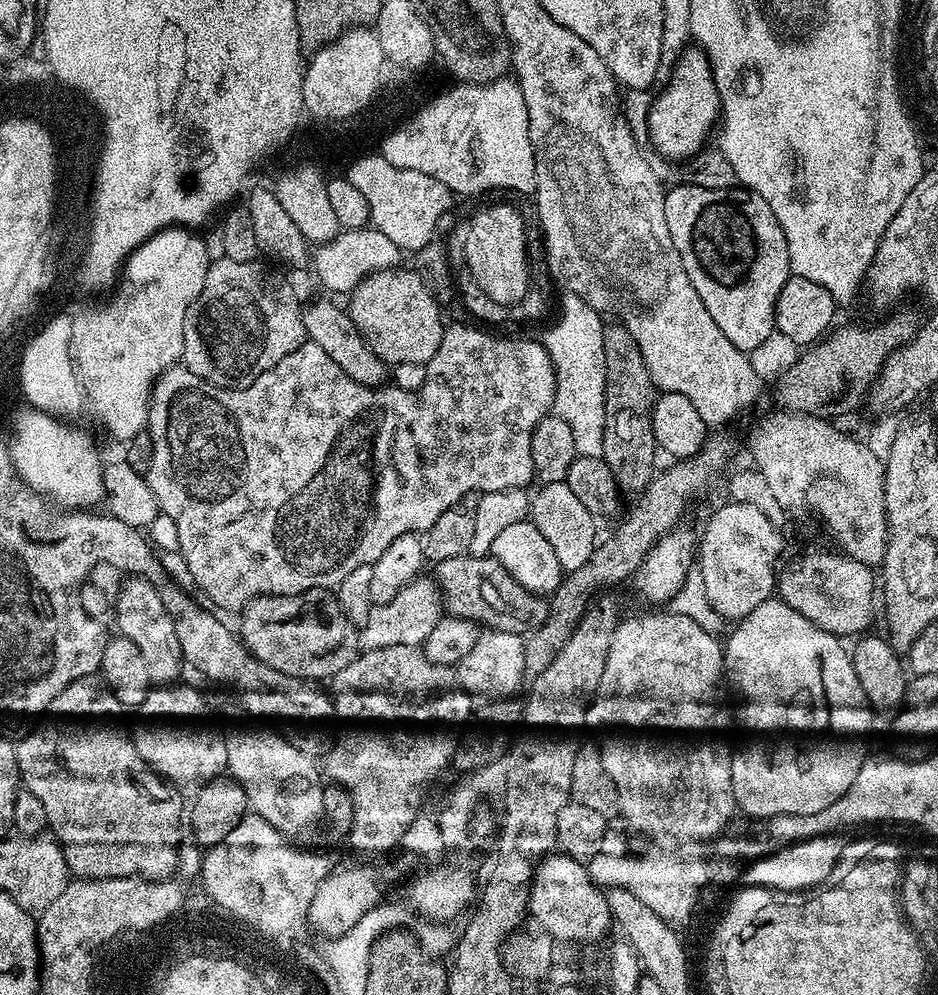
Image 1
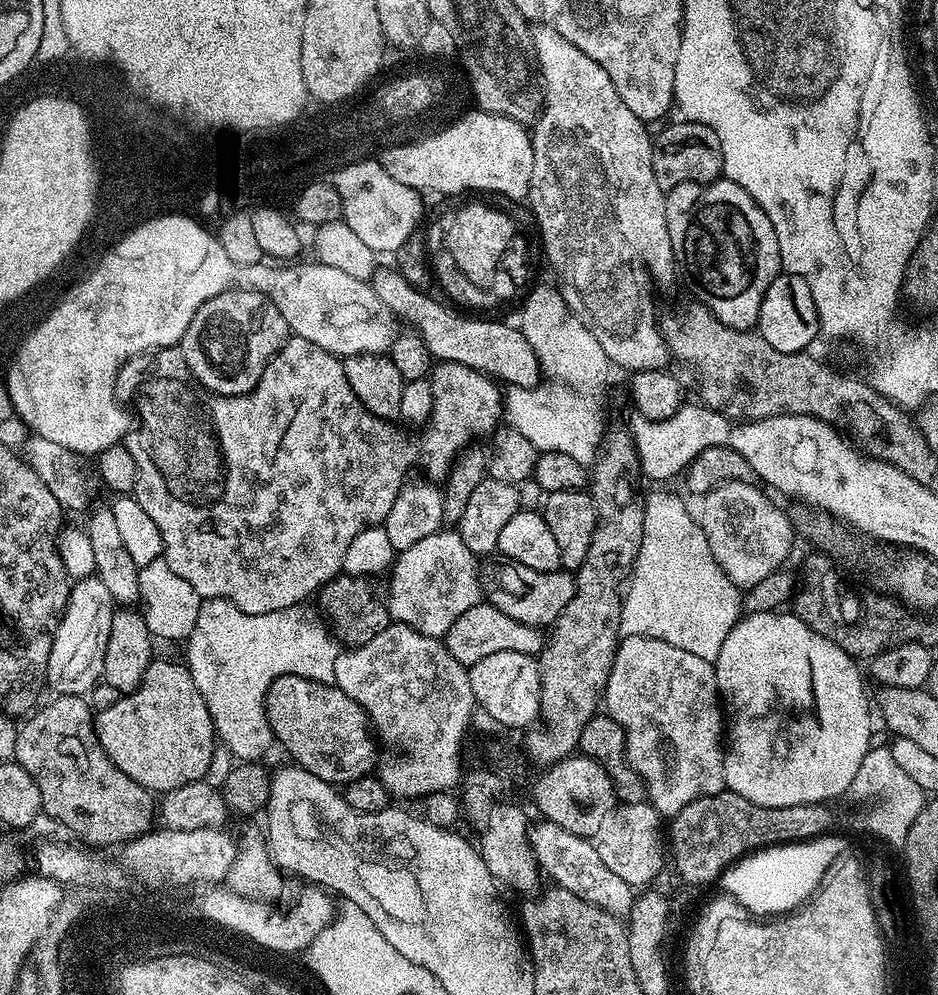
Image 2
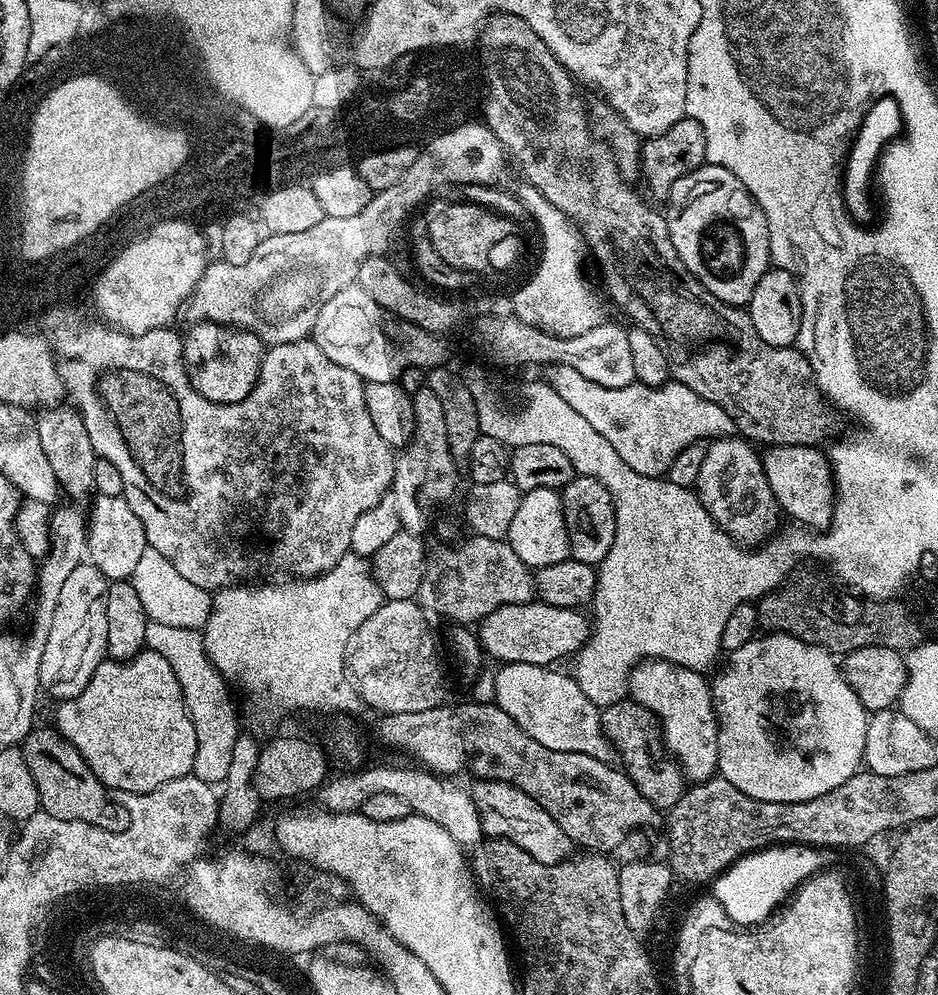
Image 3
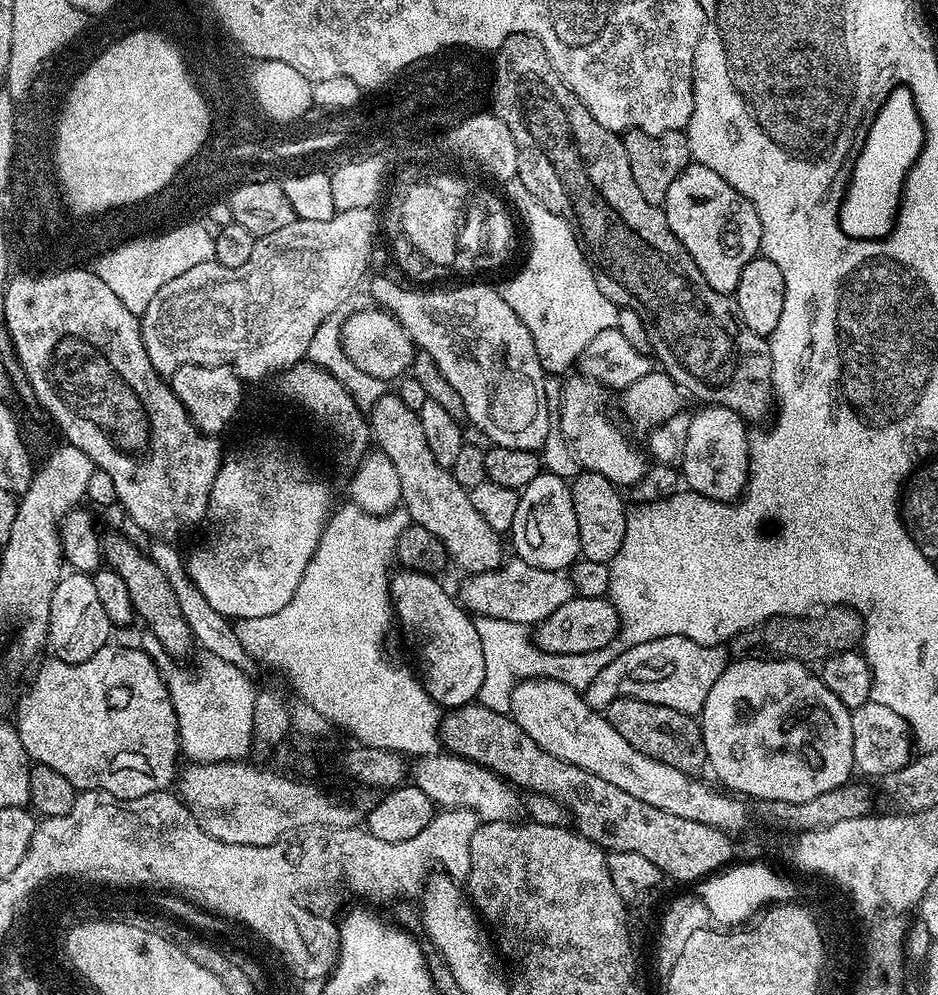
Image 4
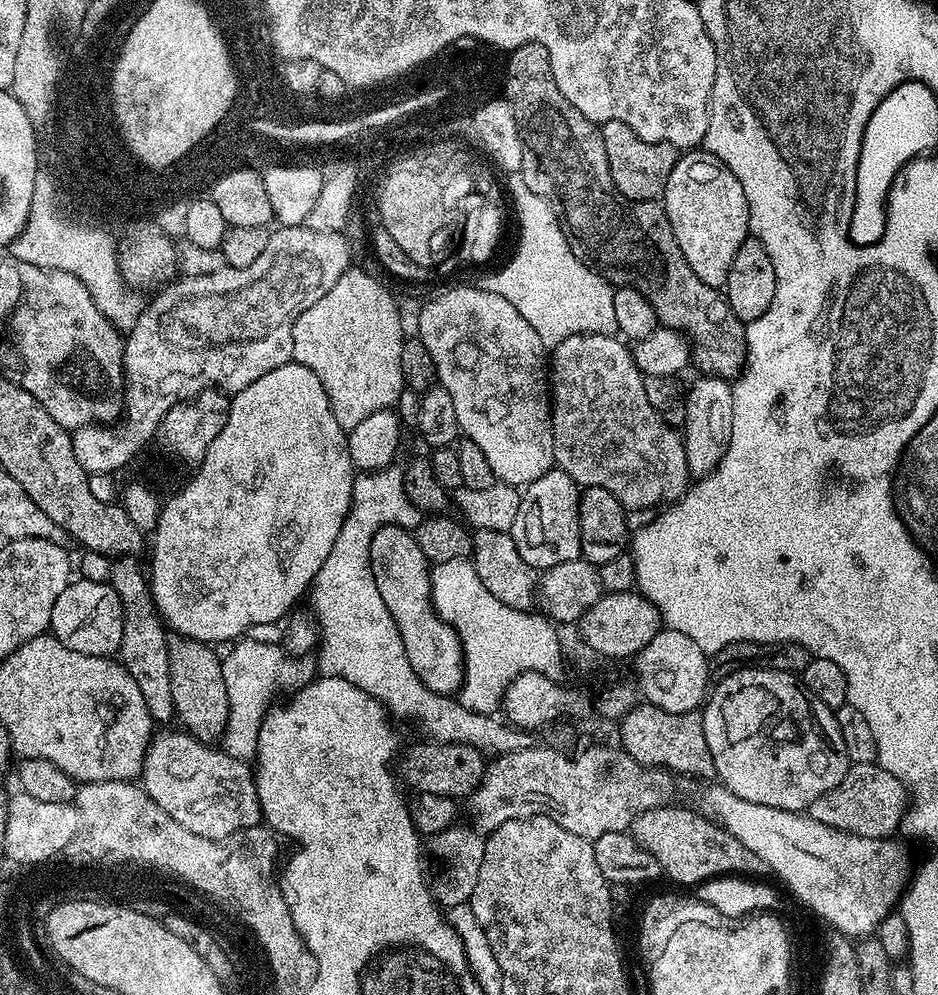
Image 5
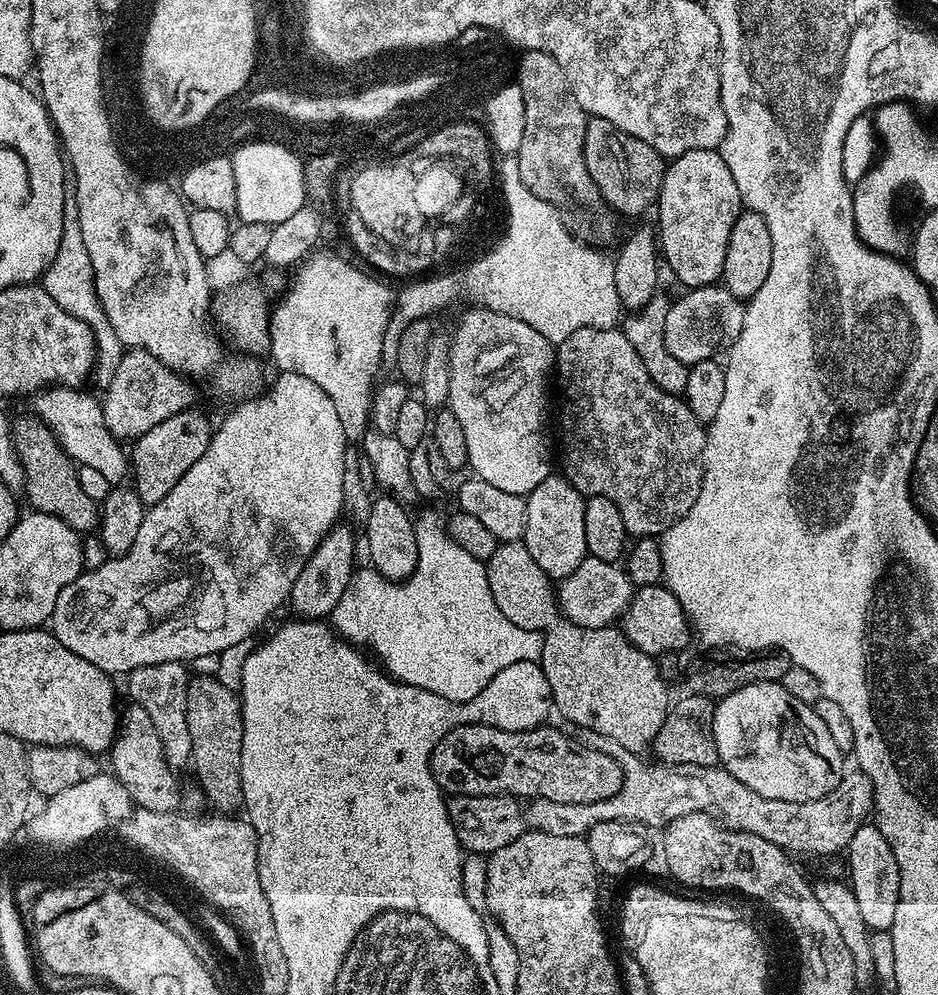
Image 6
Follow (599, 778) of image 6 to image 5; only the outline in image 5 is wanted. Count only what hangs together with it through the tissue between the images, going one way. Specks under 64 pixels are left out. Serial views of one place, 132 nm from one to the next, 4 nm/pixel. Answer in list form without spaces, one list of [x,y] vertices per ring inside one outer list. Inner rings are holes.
[[[423,743],[416,744],[413,748],[405,747],[398,760],[399,779],[407,787],[409,784],[413,788],[411,790],[413,793],[419,794],[425,792],[426,794],[434,794],[435,796],[467,798],[472,795],[475,788],[483,784],[486,767],[485,753],[465,744]]]

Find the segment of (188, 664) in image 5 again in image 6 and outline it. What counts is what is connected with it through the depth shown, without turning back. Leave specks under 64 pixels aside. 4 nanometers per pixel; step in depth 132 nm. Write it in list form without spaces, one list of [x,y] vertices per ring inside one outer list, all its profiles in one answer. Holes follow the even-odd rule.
[[[193,675],[186,690],[186,726],[190,726],[190,746],[192,747],[191,767],[196,767],[196,780],[204,791],[204,796],[220,814],[236,814],[241,811],[242,798],[242,710],[239,695],[227,688],[215,675]]]

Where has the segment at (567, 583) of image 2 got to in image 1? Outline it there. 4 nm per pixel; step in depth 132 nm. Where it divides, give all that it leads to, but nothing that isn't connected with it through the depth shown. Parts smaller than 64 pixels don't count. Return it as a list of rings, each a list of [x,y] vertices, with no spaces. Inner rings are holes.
[[[467,554],[458,558],[446,558],[435,565],[434,579],[440,589],[443,607],[447,615],[456,616],[458,619],[472,620],[477,626],[484,625],[498,632],[514,632],[527,634],[548,617],[549,601],[542,596],[535,596],[527,592],[518,582],[510,578],[510,574],[499,562],[488,556],[469,556]]]

